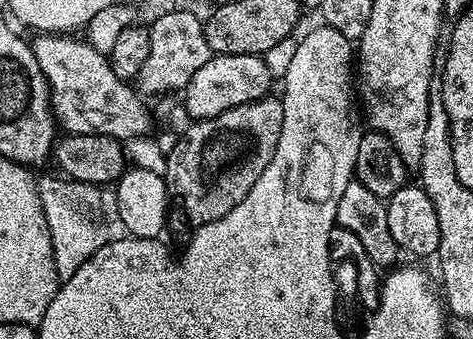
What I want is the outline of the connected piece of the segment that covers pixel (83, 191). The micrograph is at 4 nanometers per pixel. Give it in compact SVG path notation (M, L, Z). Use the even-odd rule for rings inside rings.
M66 177L59 179L38 180L41 207L45 209L45 221L49 221L49 237L53 241L53 261L57 265L60 280L73 277L85 261L98 247L103 246L105 236L99 219L95 216L95 206L99 203L99 195L90 183L76 183Z

